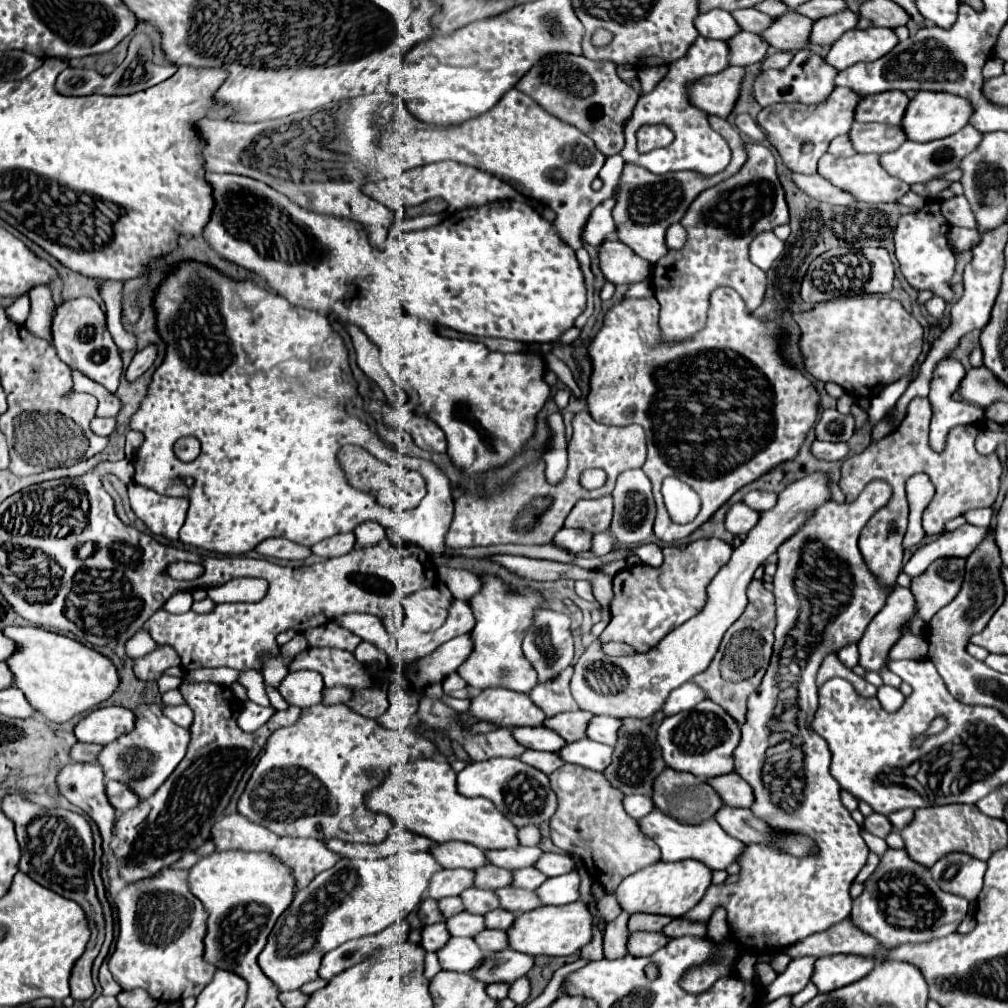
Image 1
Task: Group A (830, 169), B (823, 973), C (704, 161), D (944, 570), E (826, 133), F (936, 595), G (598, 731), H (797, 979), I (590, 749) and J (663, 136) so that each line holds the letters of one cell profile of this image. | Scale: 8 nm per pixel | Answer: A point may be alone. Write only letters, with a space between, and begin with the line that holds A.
A
B
C
D F
E
G
H
I
J

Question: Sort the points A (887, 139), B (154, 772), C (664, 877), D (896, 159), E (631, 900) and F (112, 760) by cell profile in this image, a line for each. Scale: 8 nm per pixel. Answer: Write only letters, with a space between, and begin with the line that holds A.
A
B F
C E
D

